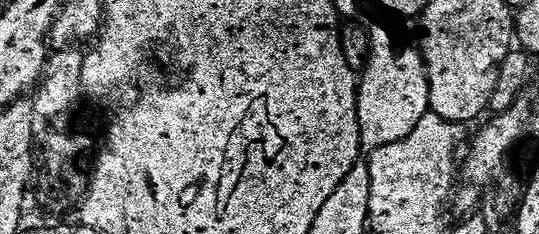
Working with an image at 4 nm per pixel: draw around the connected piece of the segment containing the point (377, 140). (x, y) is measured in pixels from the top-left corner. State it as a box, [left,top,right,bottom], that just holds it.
[354,27,430,148]

